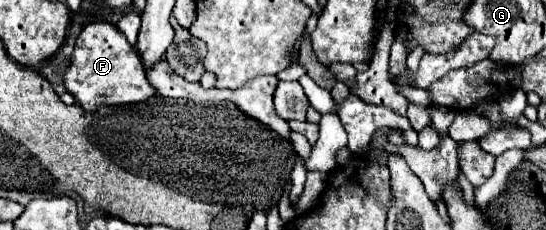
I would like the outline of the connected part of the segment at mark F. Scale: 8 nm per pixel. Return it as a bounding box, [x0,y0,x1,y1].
[63,22,155,112]

